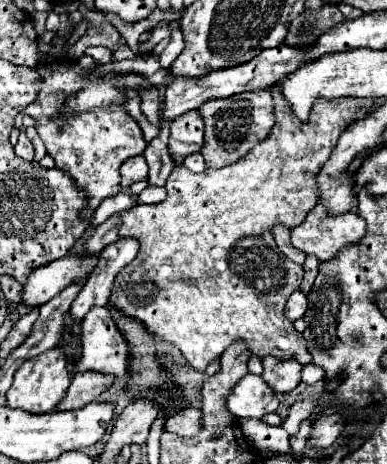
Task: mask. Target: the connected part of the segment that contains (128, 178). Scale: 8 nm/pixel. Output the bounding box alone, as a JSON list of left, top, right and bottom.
[120,155,148,191]

